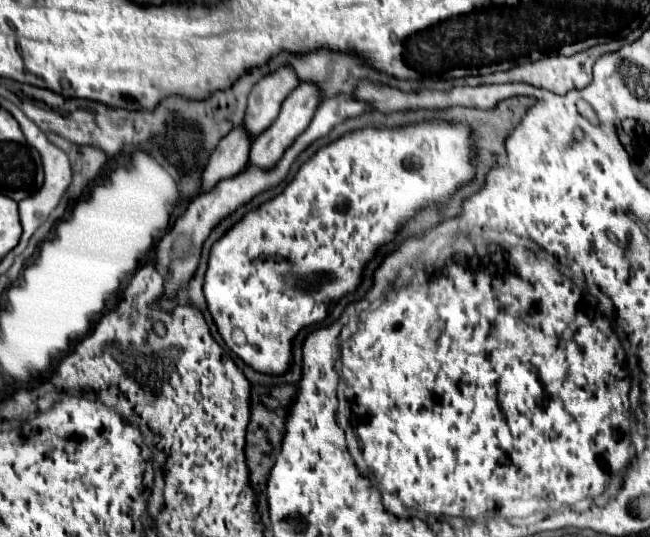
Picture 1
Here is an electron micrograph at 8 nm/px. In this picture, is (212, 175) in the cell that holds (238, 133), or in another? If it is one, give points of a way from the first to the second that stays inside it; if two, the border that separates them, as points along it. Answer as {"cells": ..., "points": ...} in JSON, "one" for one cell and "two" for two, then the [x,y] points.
{"cells":"one","points":[[228,155]]}

